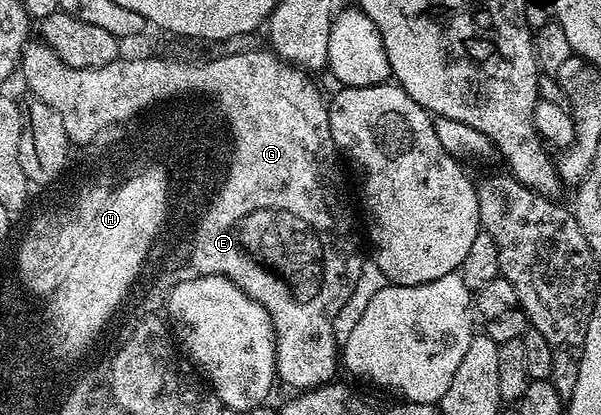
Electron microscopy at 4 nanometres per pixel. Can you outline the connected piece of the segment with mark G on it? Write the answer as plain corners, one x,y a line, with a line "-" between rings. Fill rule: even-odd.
43,39
29,40
24,46
22,56
18,61
18,69
24,72
24,81
32,88
31,92
35,96
41,97
47,105
53,105
57,113
66,118
67,128
71,136
76,141
89,138
97,126
107,122
117,121
117,118
128,117
129,113
137,110
138,107
148,105
148,102
167,94
177,94
180,96
180,89
192,89
192,85
200,85
200,89
208,89
208,93
216,93
220,97
220,105
224,105
224,113
232,117
232,129
236,129
236,165
232,165
232,177
228,177
228,185
224,185
224,193
220,193
218,199
213,203
242,203
248,205
246,211
252,213
258,211
256,215
256,237
258,237
258,269
256,269
256,285
250,285
250,299
254,299
269,315
272,320
272,330
276,333
276,375
277,378
292,388
292,391
303,391
314,389
318,385
327,385
333,380
338,369
338,338
332,332
332,318
350,299
350,291
354,283
360,277
362,260
360,261
360,245
356,242
356,225
352,222
352,209
348,206
348,193
344,190
344,177
340,174
340,165
336,162
338,150
336,140
330,131
330,119
328,118
328,101
320,94
320,89
311,81
309,74
303,68
285,61
276,53
264,49
252,49
249,53
228,53
225,57
216,57
213,61
171,61
168,57
128,57
117,59
89,69
76,69
74,66
67,65
64,60
45,42

